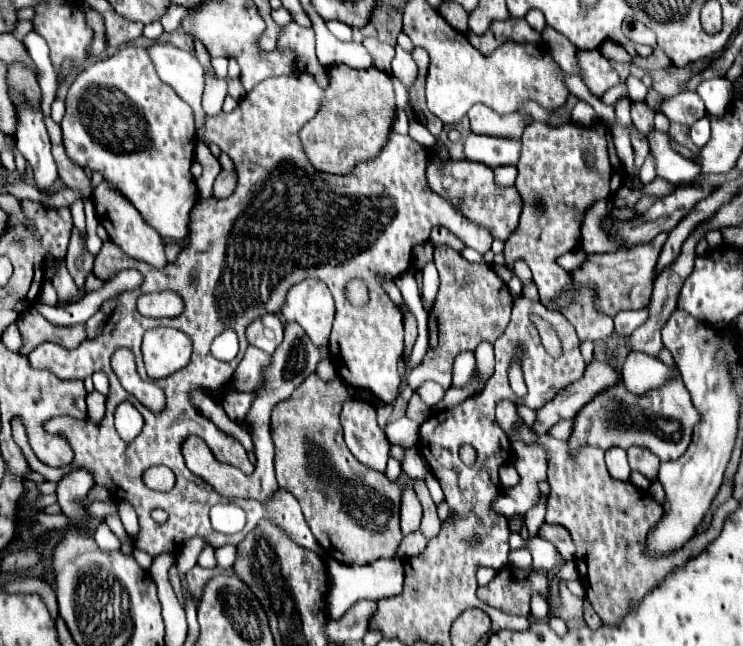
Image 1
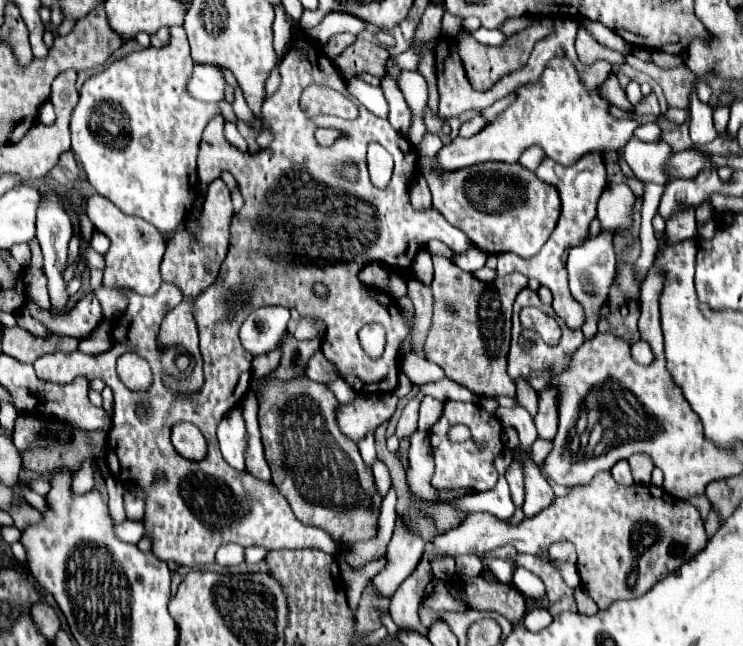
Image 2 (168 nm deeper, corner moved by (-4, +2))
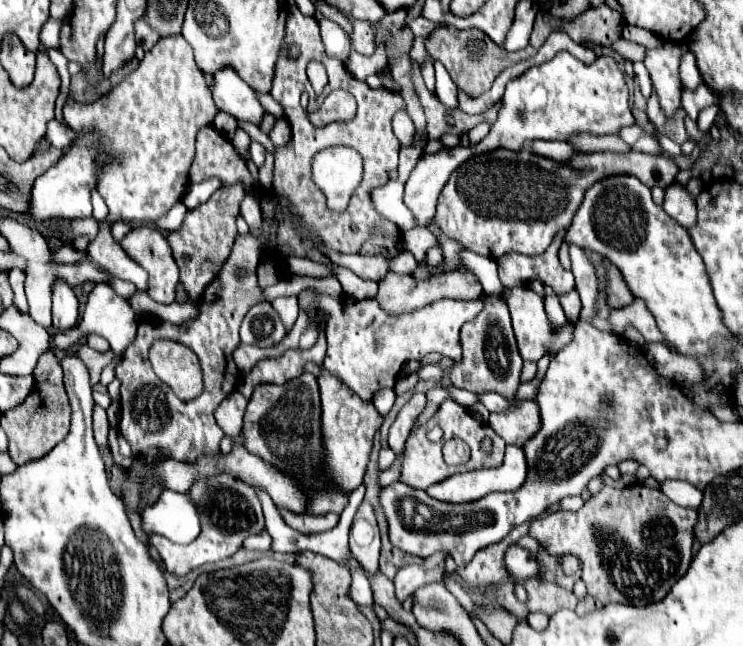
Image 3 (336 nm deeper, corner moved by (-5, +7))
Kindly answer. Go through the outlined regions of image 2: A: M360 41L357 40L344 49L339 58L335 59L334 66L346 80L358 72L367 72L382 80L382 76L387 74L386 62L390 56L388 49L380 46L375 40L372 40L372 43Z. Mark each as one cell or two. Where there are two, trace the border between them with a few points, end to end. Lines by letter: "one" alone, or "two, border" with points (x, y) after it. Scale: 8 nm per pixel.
A: one

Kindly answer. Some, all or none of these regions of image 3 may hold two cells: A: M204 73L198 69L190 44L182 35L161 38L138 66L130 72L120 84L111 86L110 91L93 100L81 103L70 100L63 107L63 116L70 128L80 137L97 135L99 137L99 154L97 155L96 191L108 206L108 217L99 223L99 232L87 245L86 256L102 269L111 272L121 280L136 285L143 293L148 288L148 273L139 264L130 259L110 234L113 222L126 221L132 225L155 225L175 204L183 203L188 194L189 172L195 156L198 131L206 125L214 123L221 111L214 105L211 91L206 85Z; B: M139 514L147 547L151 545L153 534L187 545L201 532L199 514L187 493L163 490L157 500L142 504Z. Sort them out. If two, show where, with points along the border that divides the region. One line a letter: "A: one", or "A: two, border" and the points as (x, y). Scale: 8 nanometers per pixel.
A: one
B: one

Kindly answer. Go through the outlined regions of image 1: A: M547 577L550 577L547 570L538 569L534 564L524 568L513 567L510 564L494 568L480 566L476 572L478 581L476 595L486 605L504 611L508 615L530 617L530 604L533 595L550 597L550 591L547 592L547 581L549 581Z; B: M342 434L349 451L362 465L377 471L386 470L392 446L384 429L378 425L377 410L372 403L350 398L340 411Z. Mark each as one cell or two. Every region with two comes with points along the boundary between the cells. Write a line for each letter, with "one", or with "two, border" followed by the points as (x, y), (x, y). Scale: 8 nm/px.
A: two, border (497, 567), (497, 572), (491, 580), (487, 584), (478, 586)
B: one

